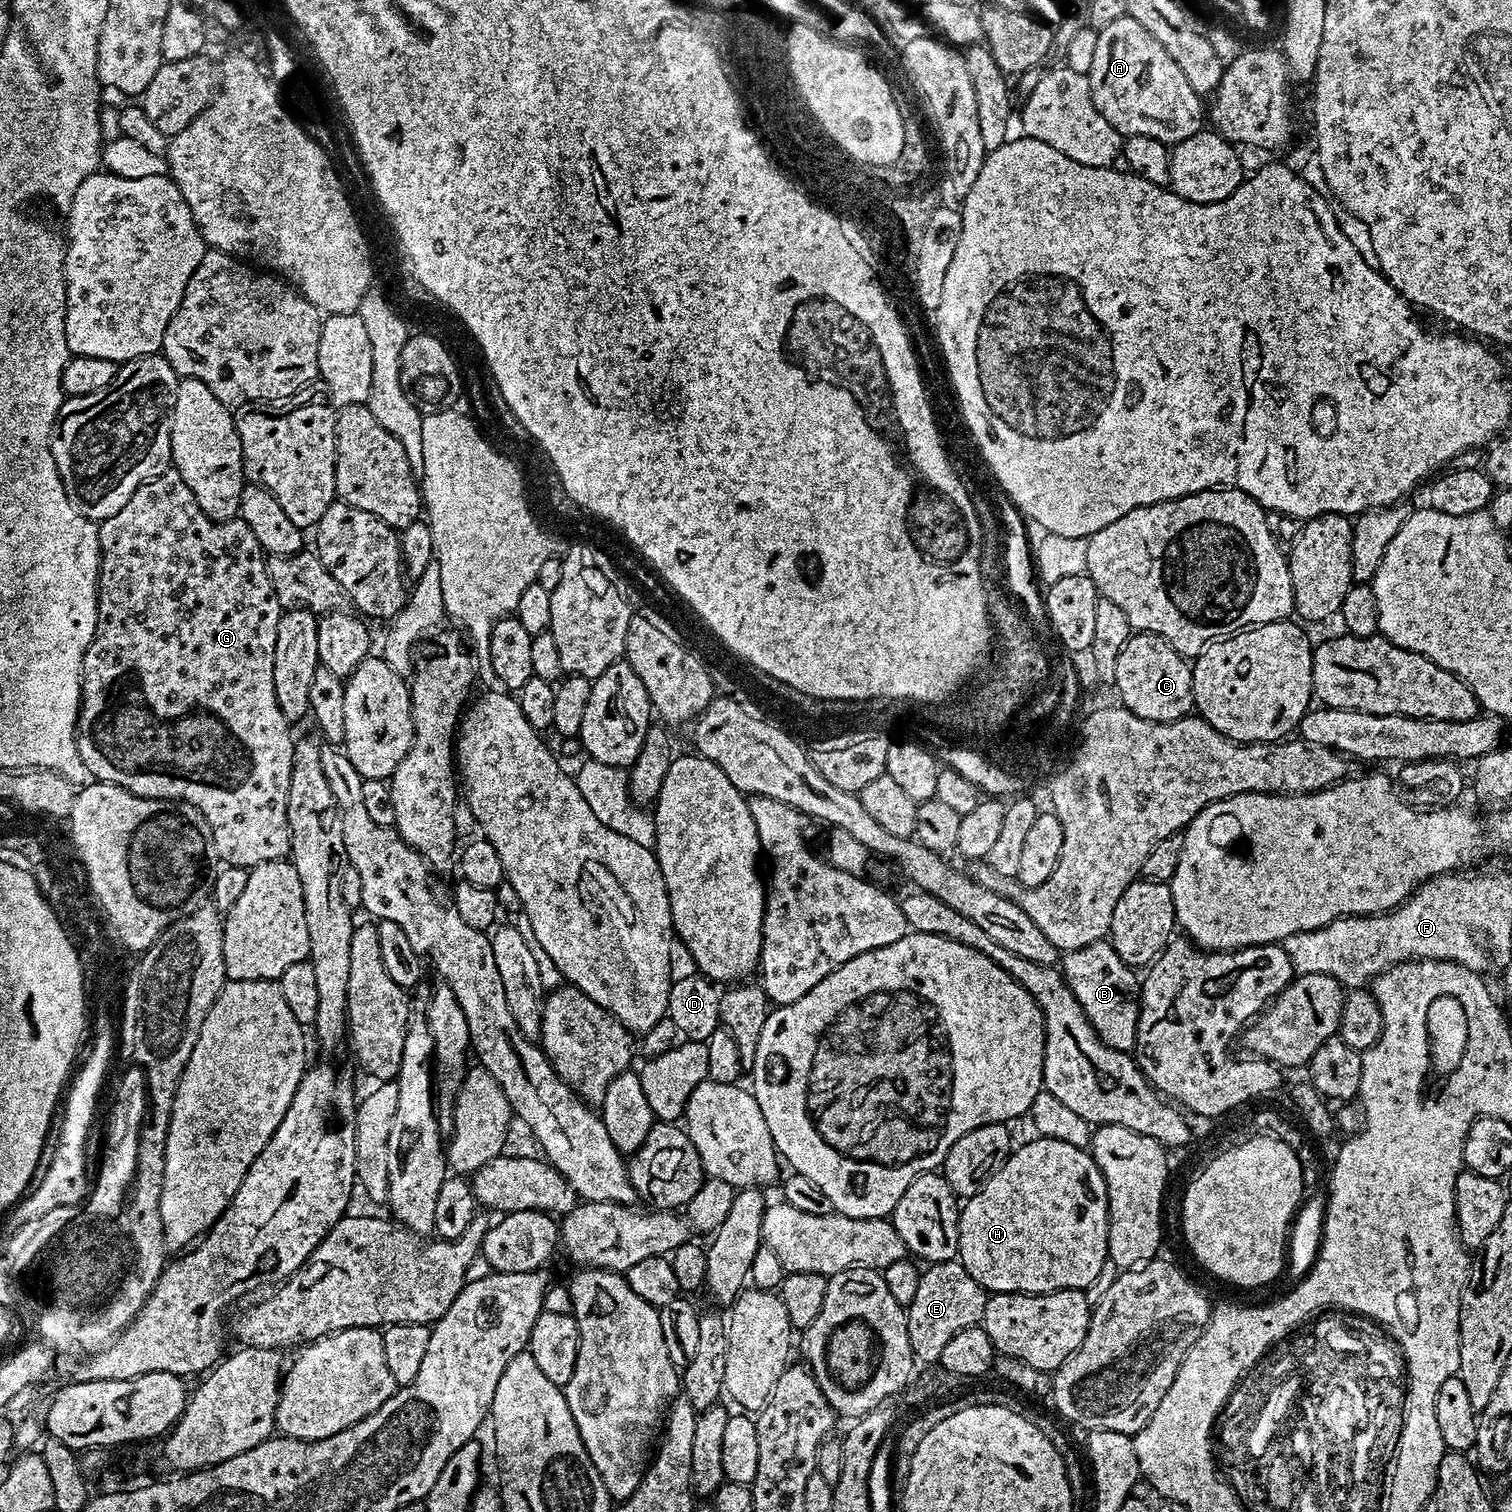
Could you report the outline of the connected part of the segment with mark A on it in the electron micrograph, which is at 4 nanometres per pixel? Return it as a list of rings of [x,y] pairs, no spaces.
[[[1127,14],[1099,29],[1094,66],[1090,66],[1087,77],[1094,106],[1125,137],[1158,138],[1171,146],[1205,127],[1202,97],[1186,82],[1186,74],[1178,70],[1178,62],[1166,54],[1150,30],[1138,26]]]

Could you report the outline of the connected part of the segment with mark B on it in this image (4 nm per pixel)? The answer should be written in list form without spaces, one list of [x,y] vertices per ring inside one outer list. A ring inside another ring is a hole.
[[[1107,939],[1064,952],[1062,971],[1065,982],[1070,986],[1074,998],[1078,998],[1100,1041],[1116,1052],[1131,1053],[1136,1048],[1136,1027],[1140,1017],[1141,985],[1137,973],[1122,962],[1122,958],[1118,958]]]

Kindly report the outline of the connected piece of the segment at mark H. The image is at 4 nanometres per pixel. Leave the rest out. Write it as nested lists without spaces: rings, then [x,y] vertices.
[[[1035,1138],[1029,1144],[1015,1149],[1012,1155],[1004,1161],[994,1175],[985,1182],[978,1194],[967,1197],[960,1214],[960,1263],[966,1266],[970,1278],[978,1282],[989,1293],[994,1292],[1057,1292],[1063,1288],[1088,1288],[1094,1278],[1098,1278],[1098,1270],[1102,1270],[1108,1263],[1108,1187],[1092,1161],[1091,1151],[1070,1145],[1068,1142],[1053,1139]]]

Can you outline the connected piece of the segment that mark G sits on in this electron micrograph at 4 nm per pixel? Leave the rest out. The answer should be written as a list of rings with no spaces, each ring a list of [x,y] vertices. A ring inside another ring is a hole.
[[[165,467],[162,474],[158,474],[154,479],[147,480],[134,494],[130,494],[130,502],[118,510],[118,514],[110,514],[110,518],[99,521],[100,530],[100,576],[96,580],[96,629],[94,638],[84,655],[84,665],[80,675],[80,719],[76,725],[76,749],[86,766],[88,776],[105,784],[116,784],[120,788],[125,788],[127,792],[133,792],[135,796],[142,798],[154,798],[155,800],[178,800],[196,809],[208,825],[210,837],[210,848],[214,853],[221,856],[224,864],[233,864],[239,868],[253,869],[258,864],[265,864],[271,860],[285,859],[292,850],[292,835],[288,829],[288,795],[290,794],[290,774],[292,773],[292,750],[294,747],[293,729],[290,727],[288,719],[278,708],[278,698],[274,698],[274,638],[278,638],[278,618],[282,611],[280,599],[276,597],[276,592],[272,589],[272,583],[268,577],[268,569],[263,559],[259,560],[256,555],[261,555],[262,549],[259,542],[254,538],[250,526],[239,518],[226,521],[211,520],[198,506],[190,486],[182,482],[182,474],[174,467]]]

